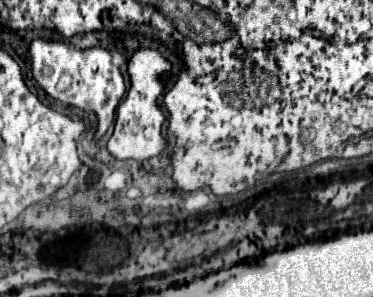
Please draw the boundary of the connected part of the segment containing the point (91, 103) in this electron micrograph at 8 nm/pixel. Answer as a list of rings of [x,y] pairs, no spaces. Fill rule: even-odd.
[[[35,38],[29,46],[31,54],[31,72],[37,84],[55,100],[63,104],[77,106],[97,114],[97,138],[101,138],[115,120],[115,108],[125,94],[125,80],[117,66],[111,62],[111,54],[103,48],[85,48],[79,50],[63,40]]]

